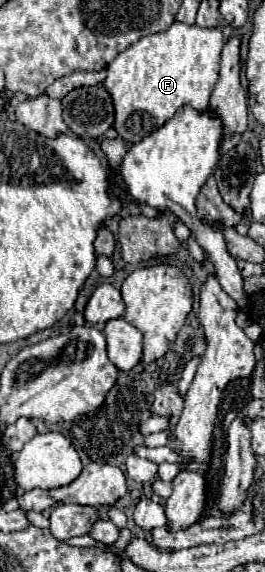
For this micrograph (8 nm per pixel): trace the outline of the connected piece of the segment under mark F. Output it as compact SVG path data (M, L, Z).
M175 21L167 31L141 37L135 45L119 53L115 61L107 65L107 79L103 81L115 105L113 127L117 129L117 133L125 141L137 143L147 135L151 135L153 131L157 131L161 125L165 125L165 121L169 121L183 105L189 105L199 113L203 113L209 105L209 95L219 79L219 61L221 61L223 45L225 45L225 37L219 29L201 29L197 25L185 25Z

